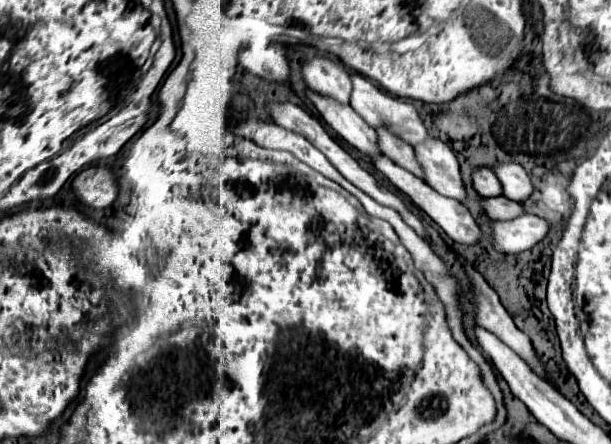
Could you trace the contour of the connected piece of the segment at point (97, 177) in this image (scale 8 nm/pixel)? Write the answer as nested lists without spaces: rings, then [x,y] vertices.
[[[87,168],[75,176],[73,194],[81,204],[95,210],[103,210],[115,200],[117,184],[107,168]]]

